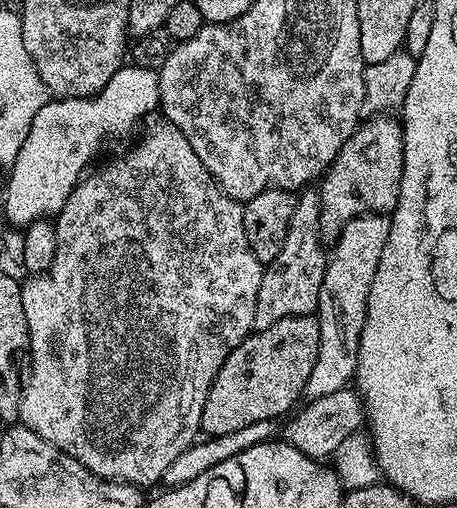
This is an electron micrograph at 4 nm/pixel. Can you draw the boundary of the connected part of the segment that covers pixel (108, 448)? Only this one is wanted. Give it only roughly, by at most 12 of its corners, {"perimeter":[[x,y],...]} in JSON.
{"perimeter":[[149,120],[20,287],[19,424],[141,487],[253,332],[244,205]]}

